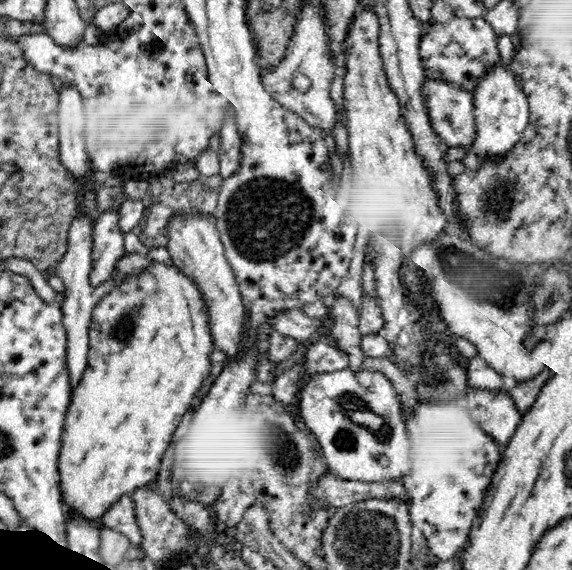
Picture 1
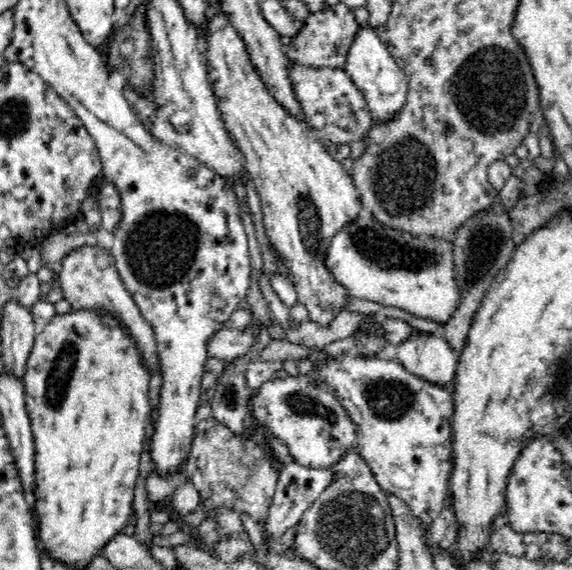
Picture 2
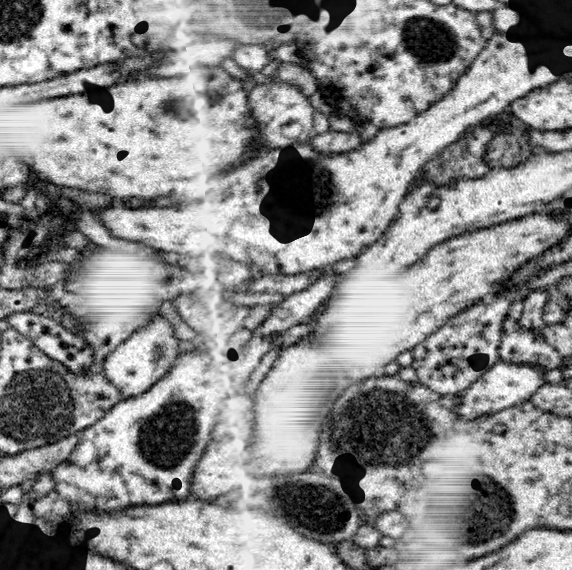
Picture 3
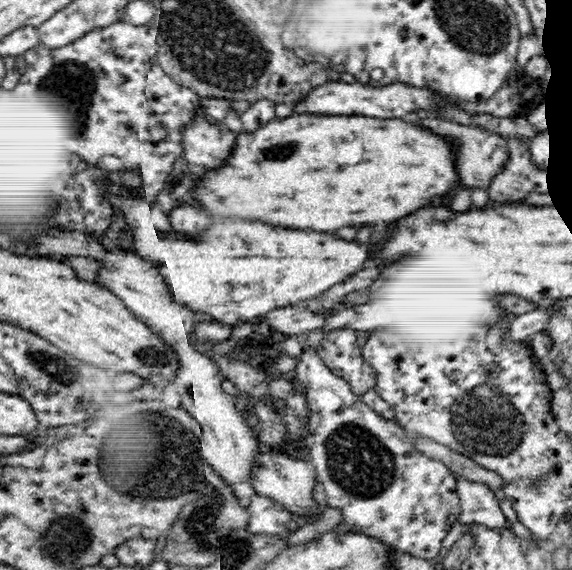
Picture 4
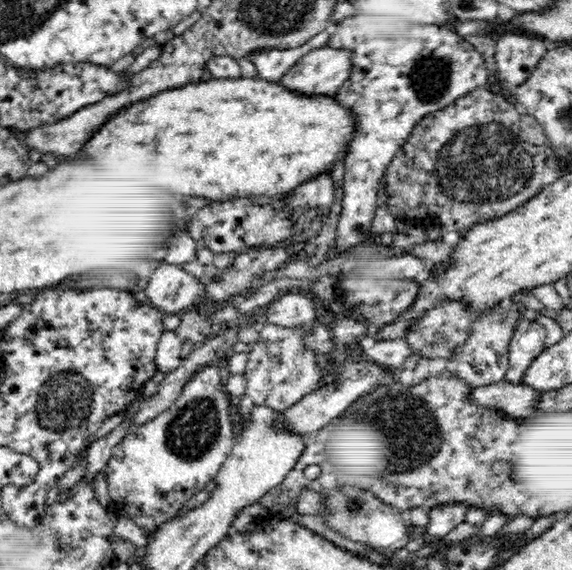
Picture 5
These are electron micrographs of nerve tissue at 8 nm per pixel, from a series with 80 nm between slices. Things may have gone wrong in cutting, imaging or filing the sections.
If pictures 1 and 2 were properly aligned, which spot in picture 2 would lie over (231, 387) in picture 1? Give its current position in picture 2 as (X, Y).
(175, 418)

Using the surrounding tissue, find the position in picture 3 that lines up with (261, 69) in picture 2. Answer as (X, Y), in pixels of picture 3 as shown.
(488, 281)

